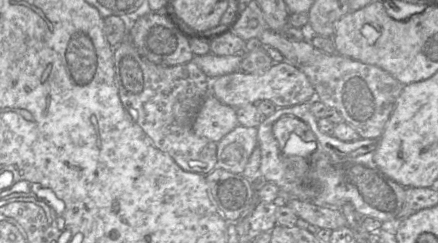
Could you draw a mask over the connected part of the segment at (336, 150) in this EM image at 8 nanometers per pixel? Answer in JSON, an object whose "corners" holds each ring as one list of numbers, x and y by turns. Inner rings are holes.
{"corners":[[304,102,277,108,271,115,264,117,257,127,257,145,261,150,261,182,276,184,284,197,302,195,305,186,315,187,317,195,310,201,317,205,340,209,345,203,351,203,365,217,375,218,382,223,396,219,405,199,406,187,388,177,376,165,374,153,379,138,360,138,345,142,326,135,318,128,317,118,310,111,310,104,311,102],[284,115,301,119,315,135,317,147,306,159,286,156,280,149,273,135,273,124]]}

